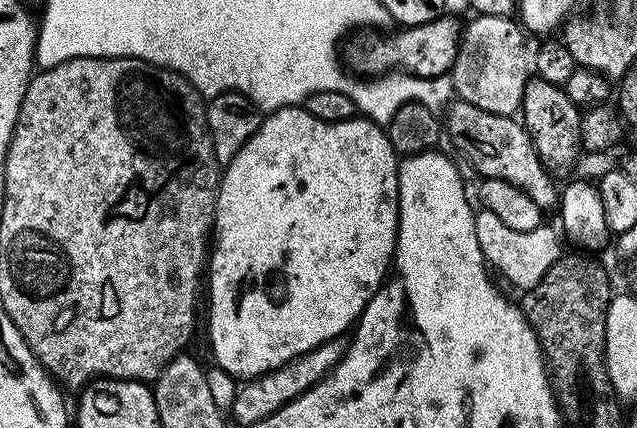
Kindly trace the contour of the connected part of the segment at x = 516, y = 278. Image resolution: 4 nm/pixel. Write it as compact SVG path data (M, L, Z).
M479 209L475 212L473 226L477 232L477 245L481 249L488 268L492 272L505 276L511 282L512 288L515 289L518 287L526 289L537 285L537 281L541 281L541 277L545 277L545 273L549 273L549 269L558 261L561 254L560 232L556 228L555 232L547 225L540 225L528 232L511 229L495 213Z

